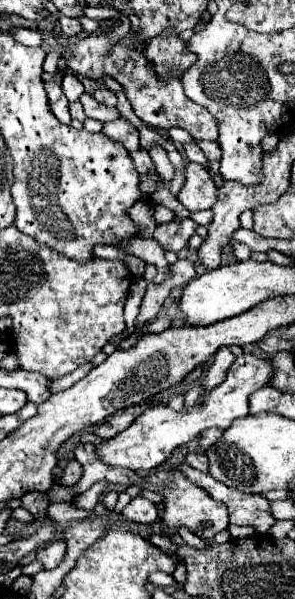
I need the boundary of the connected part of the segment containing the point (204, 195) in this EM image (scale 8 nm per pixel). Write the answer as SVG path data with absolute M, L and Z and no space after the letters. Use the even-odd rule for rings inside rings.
M190 162L186 166L186 182L178 194L178 200L190 210L208 210L216 202L216 184L202 164Z

